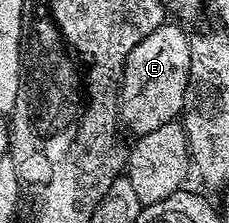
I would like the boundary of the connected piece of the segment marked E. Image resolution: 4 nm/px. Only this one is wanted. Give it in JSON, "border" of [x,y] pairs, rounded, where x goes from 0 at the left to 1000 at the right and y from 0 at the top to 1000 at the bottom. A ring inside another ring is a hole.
{"border":[[[721,99],[699,108],[690,135],[642,157],[555,251],[528,341],[511,435],[511,525],[520,552],[585,596],[590,614],[633,610],[690,565],[764,543],[795,507],[803,413],[821,368],[821,309],[830,300],[830,161],[803,143],[782,103]]]}

